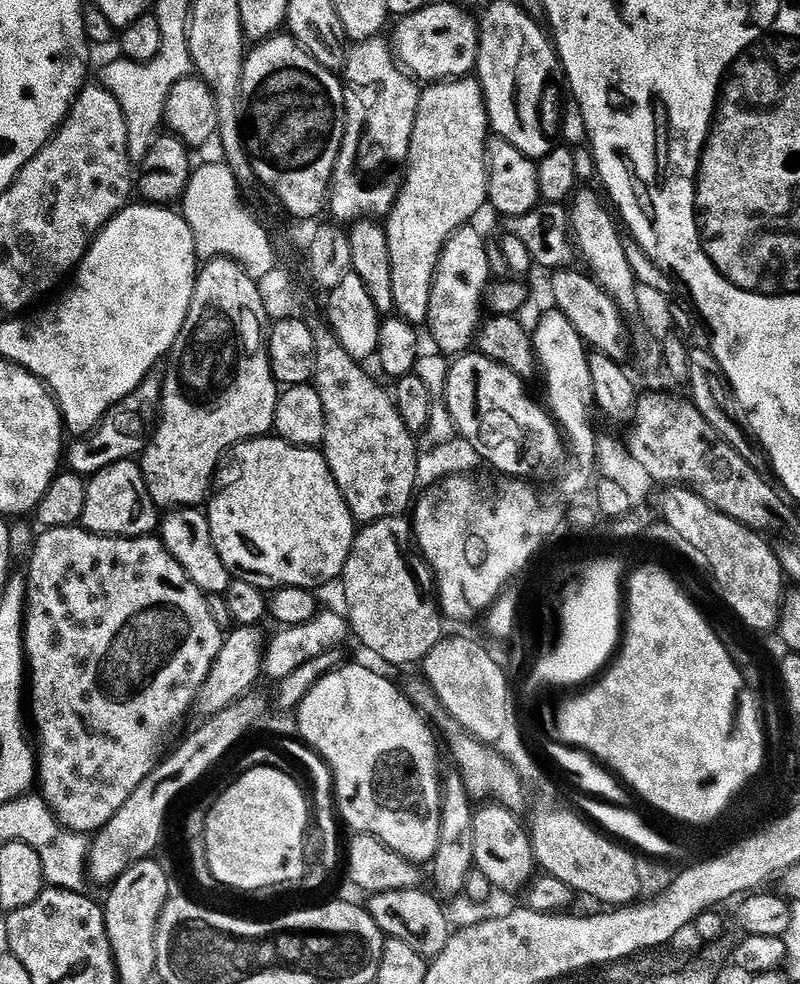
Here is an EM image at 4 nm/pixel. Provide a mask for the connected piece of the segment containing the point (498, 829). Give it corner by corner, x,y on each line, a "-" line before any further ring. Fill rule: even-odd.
495,802
485,803
473,811
474,867
490,878
493,889
501,888
510,893
515,893
516,888
523,889
538,868
529,833
516,816
519,815
513,809

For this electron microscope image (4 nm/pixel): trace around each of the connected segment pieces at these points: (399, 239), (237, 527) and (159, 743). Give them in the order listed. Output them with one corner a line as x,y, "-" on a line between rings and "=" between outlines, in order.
479,79
441,80
429,83
421,91
406,161
408,173
404,176
404,185
398,188
398,195
387,213
389,216
388,222
386,221
395,311
413,326
423,325
427,321
436,267
448,240
459,228
472,222
479,214
480,207
488,204
489,135
488,111
484,105
484,92
480,88
=
279,438
245,440
227,453
226,468
227,464
224,480
228,485
207,501
206,515
214,546
233,577
248,580
261,590
268,587
312,590
315,584
343,577
358,525
319,447
301,448
=
83,526
46,528
35,537
30,549
30,555
27,559
28,558
28,572
26,571
28,602
24,613
24,655
26,657
26,672
30,677
30,704
32,700
32,712
36,715
36,732
40,735
40,744
38,740
38,788
44,797
44,801
50,806
50,810
54,815
56,815
56,821
62,826
66,826
71,832
95,834
106,826
106,822
110,822
110,818
114,818
114,814
118,814
118,810
126,802
126,798
130,798
130,794
134,794
134,790
138,790
138,786
142,781
144,781
146,777
156,769
156,765
160,763
166,752
164,743
167,742
168,735
183,722
184,715
186,715
188,711
193,711
200,687
206,682
207,676
210,674
211,666
215,659
218,658
219,651
223,648
226,632
225,629
220,629
220,624
216,621
216,616
212,613
211,606
208,605
209,597
198,586
194,586
194,582
188,577
186,570
182,570
182,566
174,558
174,554
170,554
170,550
166,550
164,541
160,539
159,535
99,536
97,532
90,532

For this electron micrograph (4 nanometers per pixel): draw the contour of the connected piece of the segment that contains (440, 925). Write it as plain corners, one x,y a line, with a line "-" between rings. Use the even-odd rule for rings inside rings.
419,886
374,893
367,897
366,907
374,922
378,922
378,926
384,931
385,937
404,940
406,946
418,950
424,960
431,962
442,953
454,928
445,905
431,891
428,893
423,890
424,888

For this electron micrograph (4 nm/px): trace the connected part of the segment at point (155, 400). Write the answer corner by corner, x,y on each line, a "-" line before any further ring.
157,366
152,368
138,382
138,386
126,398
119,400
116,405
103,416
99,424
86,436
73,439
66,448
66,464
73,473
95,474
114,462
122,462
139,457
158,423
160,399
164,389
165,369

